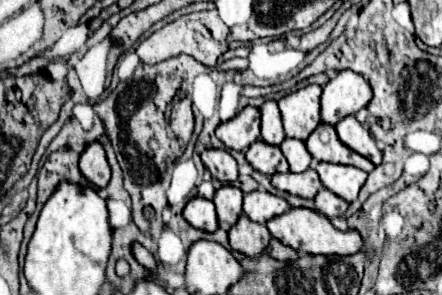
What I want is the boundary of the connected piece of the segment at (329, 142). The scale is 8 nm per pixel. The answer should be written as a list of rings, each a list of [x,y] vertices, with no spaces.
[[[320,124],[310,138],[306,140],[306,150],[310,152],[310,156],[318,162],[332,162],[332,164],[346,164],[346,166],[356,166],[364,172],[372,172],[374,164],[370,160],[366,160],[364,156],[352,152],[348,146],[344,146],[338,136],[334,126],[326,126]]]

